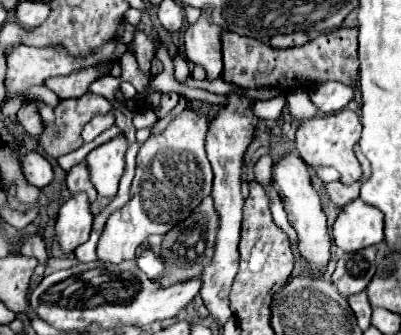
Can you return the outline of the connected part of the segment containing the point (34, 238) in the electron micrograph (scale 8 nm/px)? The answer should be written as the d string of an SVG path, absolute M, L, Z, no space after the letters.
M37 234L27 236L27 240L23 240L23 242L21 242L19 252L21 252L23 256L33 256L33 258L37 258L37 260L39 260L39 264L45 264L45 262L47 262L47 258L49 258L49 256L47 256L47 250L45 250L43 240L41 240L41 236L37 236Z

